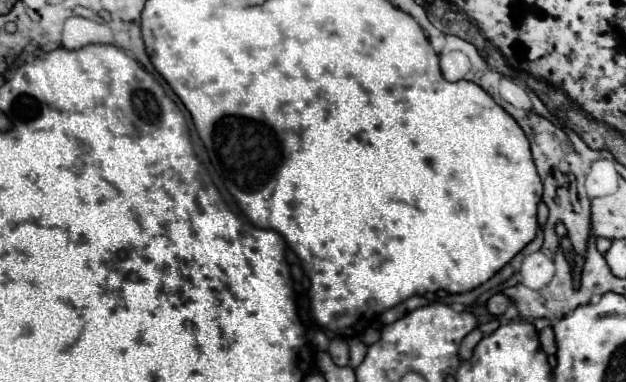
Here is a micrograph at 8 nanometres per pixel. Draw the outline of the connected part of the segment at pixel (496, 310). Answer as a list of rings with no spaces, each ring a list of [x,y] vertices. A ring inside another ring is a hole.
[[[494,294],[490,300],[488,300],[488,312],[492,314],[492,316],[502,316],[504,312],[506,312],[506,308],[508,308],[508,304],[510,304],[510,300],[508,298],[504,298],[504,294]]]

